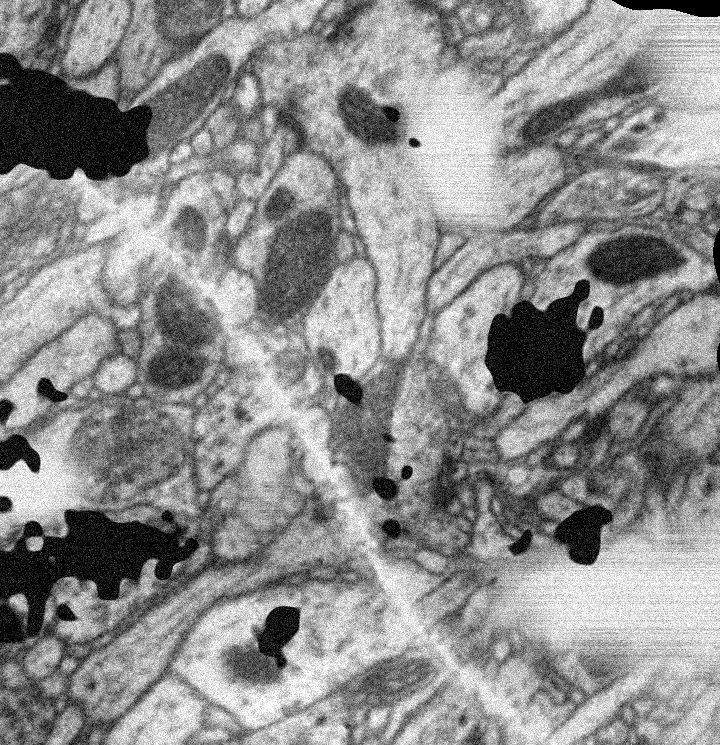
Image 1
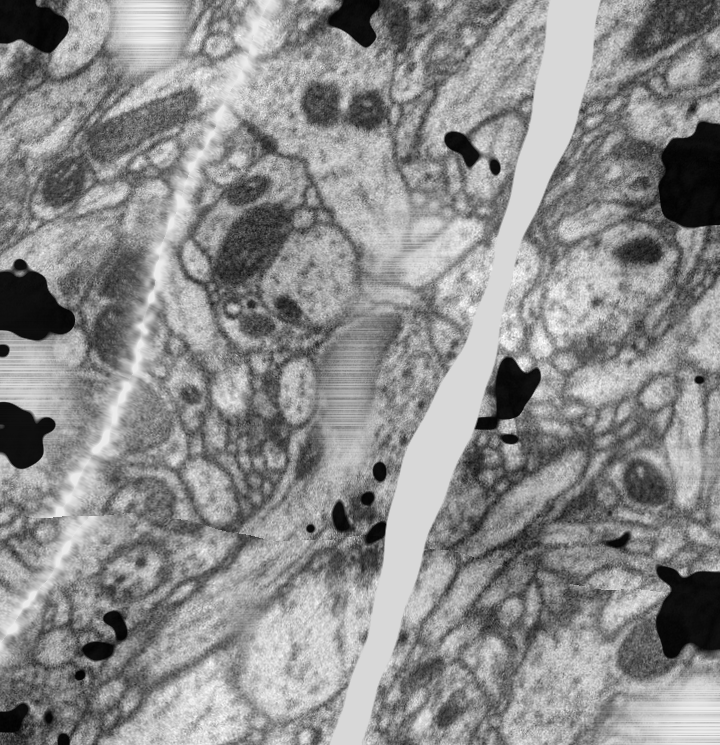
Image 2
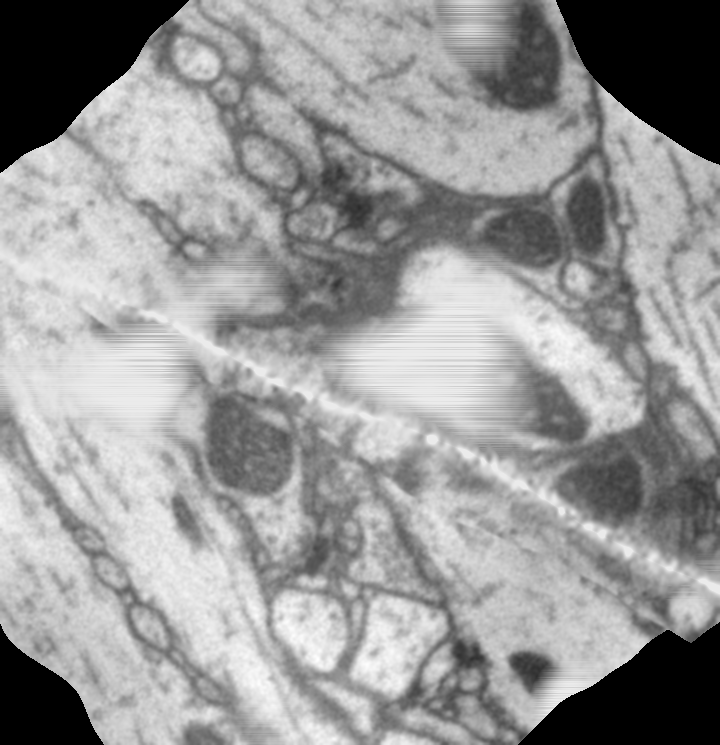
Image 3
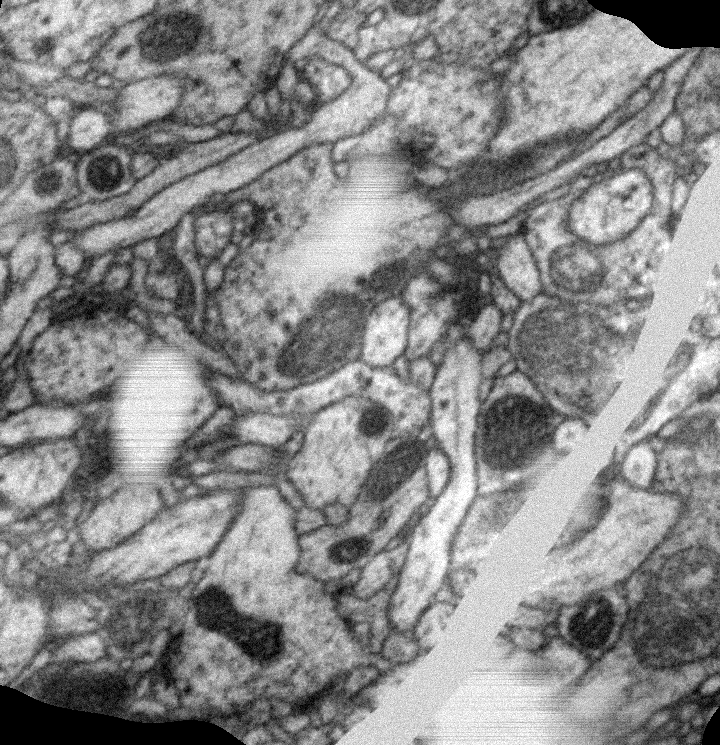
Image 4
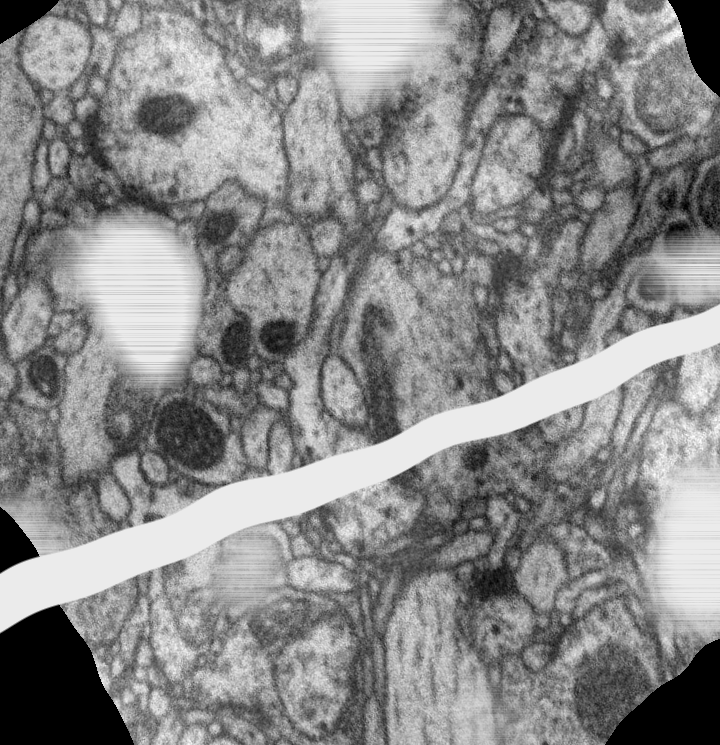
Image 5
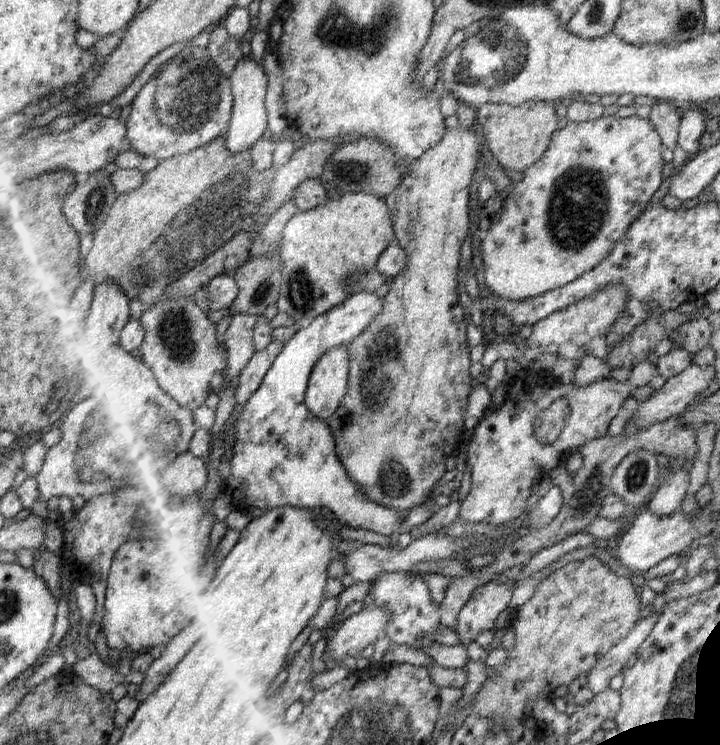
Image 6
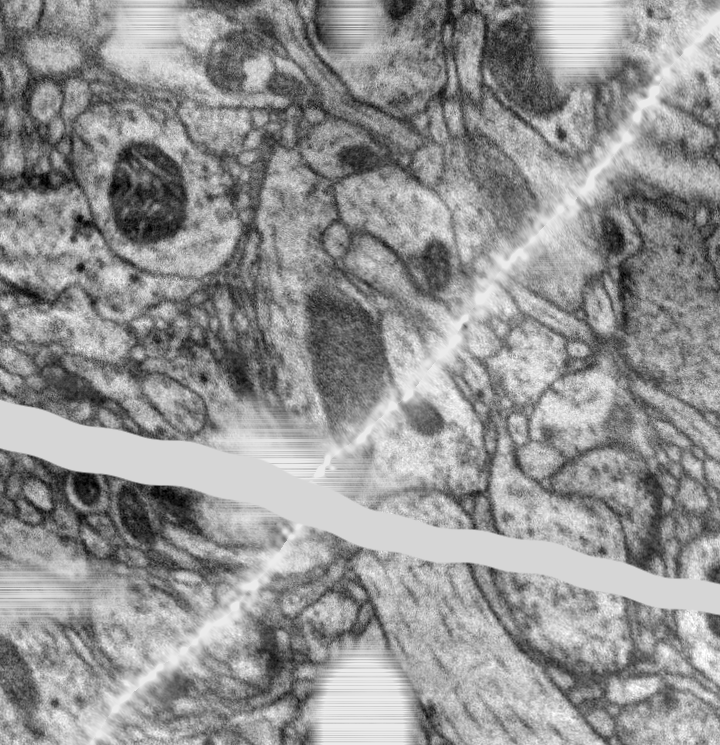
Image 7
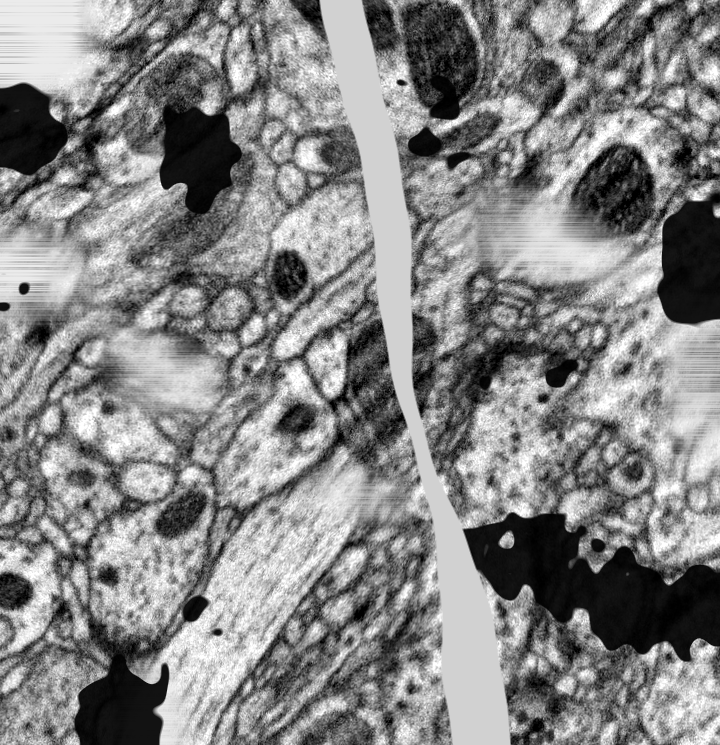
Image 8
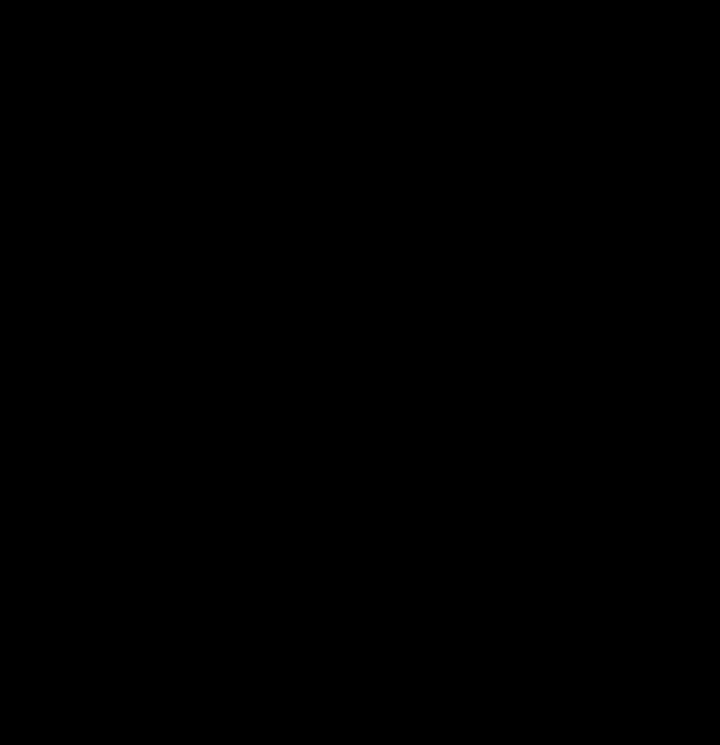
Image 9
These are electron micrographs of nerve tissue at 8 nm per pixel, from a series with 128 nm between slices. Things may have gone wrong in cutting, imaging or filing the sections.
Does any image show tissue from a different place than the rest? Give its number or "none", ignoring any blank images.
3

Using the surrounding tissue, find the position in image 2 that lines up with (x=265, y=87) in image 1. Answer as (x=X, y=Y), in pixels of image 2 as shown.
(x=240, y=101)

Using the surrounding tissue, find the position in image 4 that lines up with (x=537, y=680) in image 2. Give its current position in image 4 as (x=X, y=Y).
(x=284, y=27)

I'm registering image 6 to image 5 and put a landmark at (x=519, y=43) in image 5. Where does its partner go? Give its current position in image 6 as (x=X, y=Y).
(x=676, y=216)

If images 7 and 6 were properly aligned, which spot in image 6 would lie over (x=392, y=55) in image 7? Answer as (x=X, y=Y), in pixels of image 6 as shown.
(x=334, y=69)

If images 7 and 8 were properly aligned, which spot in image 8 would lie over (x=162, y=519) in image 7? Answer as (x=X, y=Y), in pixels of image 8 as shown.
(x=573, y=489)

